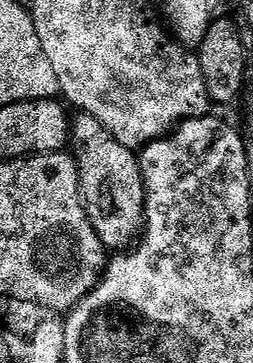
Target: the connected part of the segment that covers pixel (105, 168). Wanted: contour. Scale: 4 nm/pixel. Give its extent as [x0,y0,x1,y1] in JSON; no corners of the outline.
[70,113,146,253]

